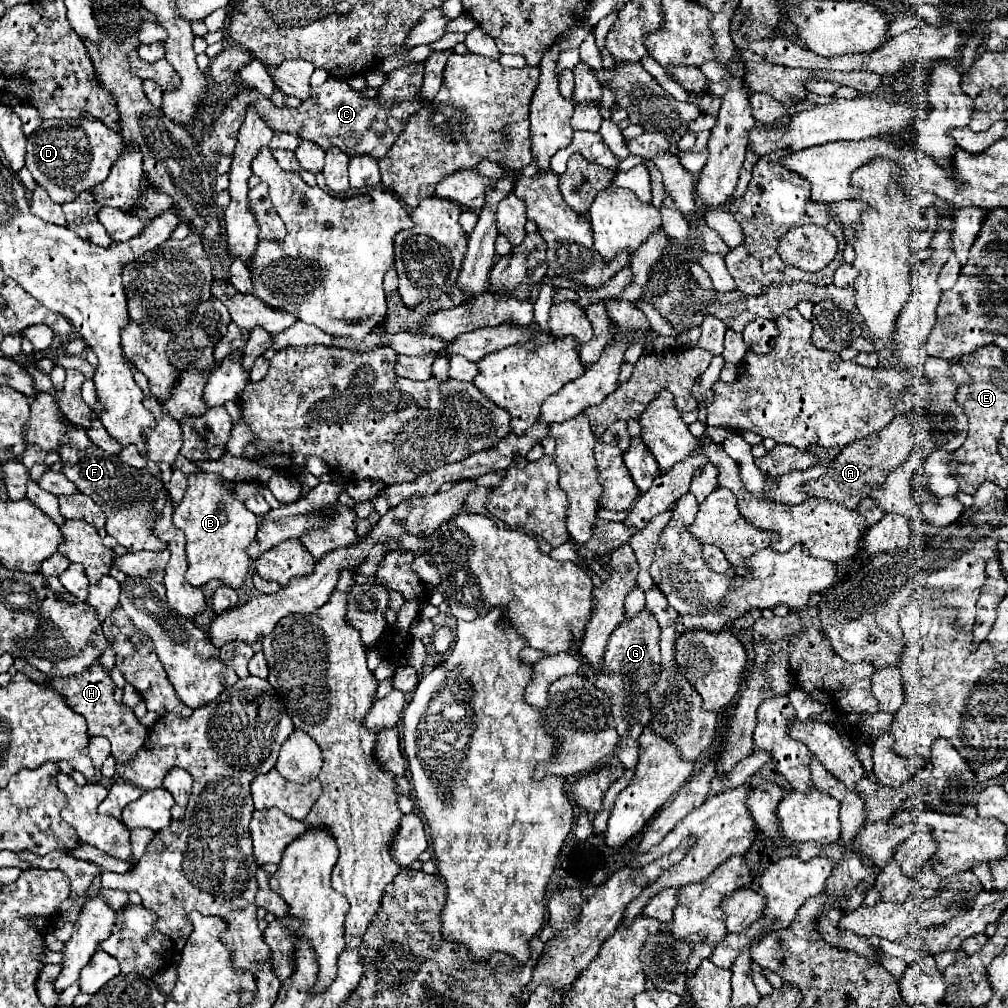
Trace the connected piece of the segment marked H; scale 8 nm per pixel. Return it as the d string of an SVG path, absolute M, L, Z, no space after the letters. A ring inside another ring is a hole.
M94 660L94 664L90 664L90 668L86 668L86 672L80 672L80 674L68 676L68 678L48 678L46 682L54 690L58 690L58 694L64 696L66 704L70 704L70 708L74 712L78 712L86 718L90 736L104 736L110 740L112 756L116 762L126 762L126 760L134 758L134 754L146 740L148 730L136 720L136 716L130 708L118 706L114 702L114 682L110 678L110 672L102 668L100 660Z

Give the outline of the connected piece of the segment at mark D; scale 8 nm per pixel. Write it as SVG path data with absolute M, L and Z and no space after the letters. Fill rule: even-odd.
M88 114L74 120L42 120L42 124L28 136L26 168L54 202L64 204L68 202L68 196L74 196L74 192L86 192L94 188L94 184L106 180L114 160L120 156L120 148L122 136Z

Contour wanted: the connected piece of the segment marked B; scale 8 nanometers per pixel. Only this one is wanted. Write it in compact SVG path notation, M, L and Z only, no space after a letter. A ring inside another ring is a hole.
M206 472L188 476L184 500L174 508L174 526L186 536L186 580L192 586L204 586L210 580L222 580L230 588L240 588L244 584L250 568L246 546L254 540L258 516L246 510L244 502L234 498L224 478Z

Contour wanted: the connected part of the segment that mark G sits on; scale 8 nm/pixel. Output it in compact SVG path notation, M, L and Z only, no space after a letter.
M642 610L638 616L634 616L630 622L622 622L610 636L602 670L598 676L592 676L592 682L604 690L610 696L612 702L612 716L616 724L616 732L620 736L618 742L618 760L624 770L634 770L638 760L638 738L644 730L644 726L650 722L650 700L646 696L648 688L654 684L658 674L658 660L660 660L660 646L658 646L660 626L652 612Z

